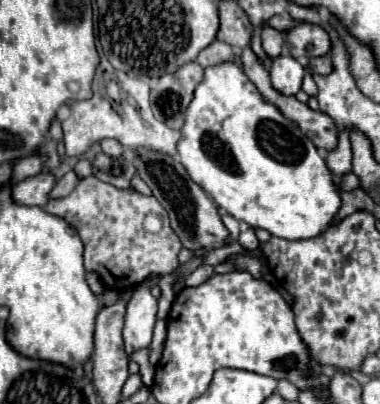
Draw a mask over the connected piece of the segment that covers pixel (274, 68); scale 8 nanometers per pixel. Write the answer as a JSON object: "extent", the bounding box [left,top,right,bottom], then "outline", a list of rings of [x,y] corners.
{"extent":[270,56,304,96],"outline":[[[280,56],[272,60],[270,80],[278,92],[294,96],[302,86],[302,76],[304,76],[302,64],[298,64],[292,56]]]}

